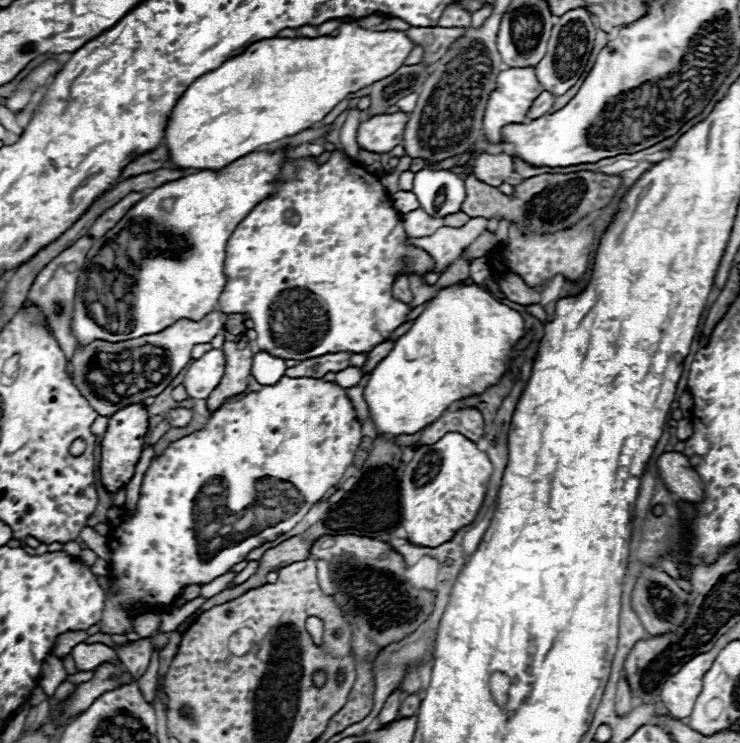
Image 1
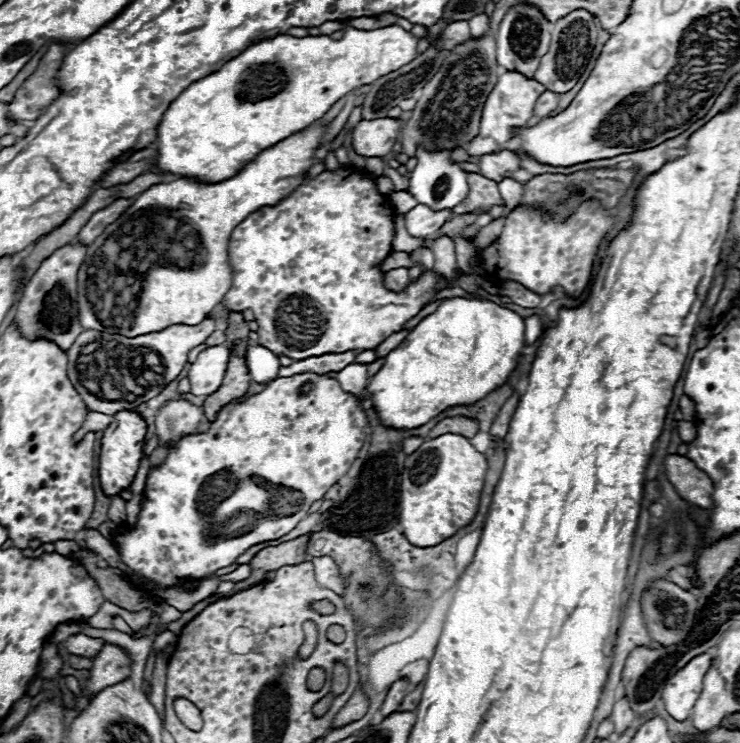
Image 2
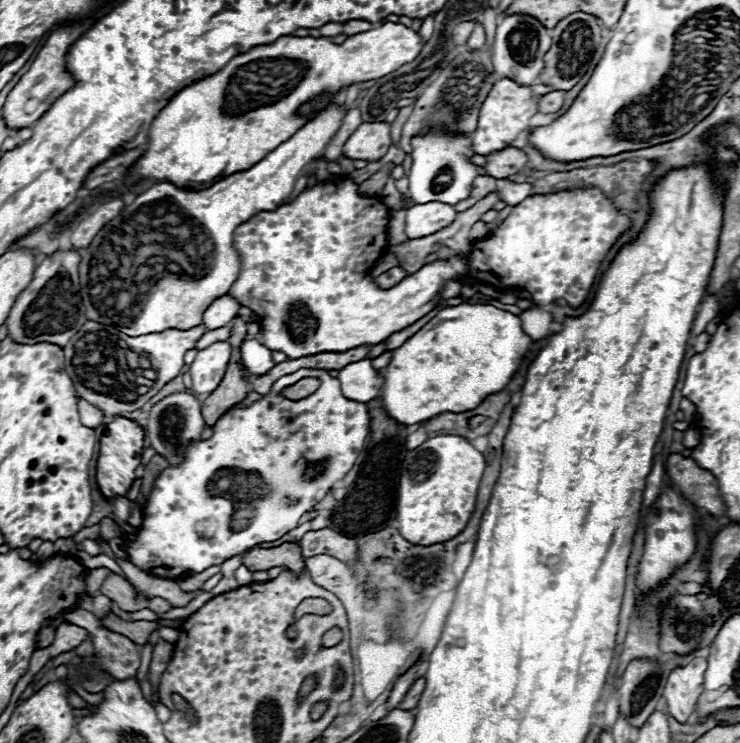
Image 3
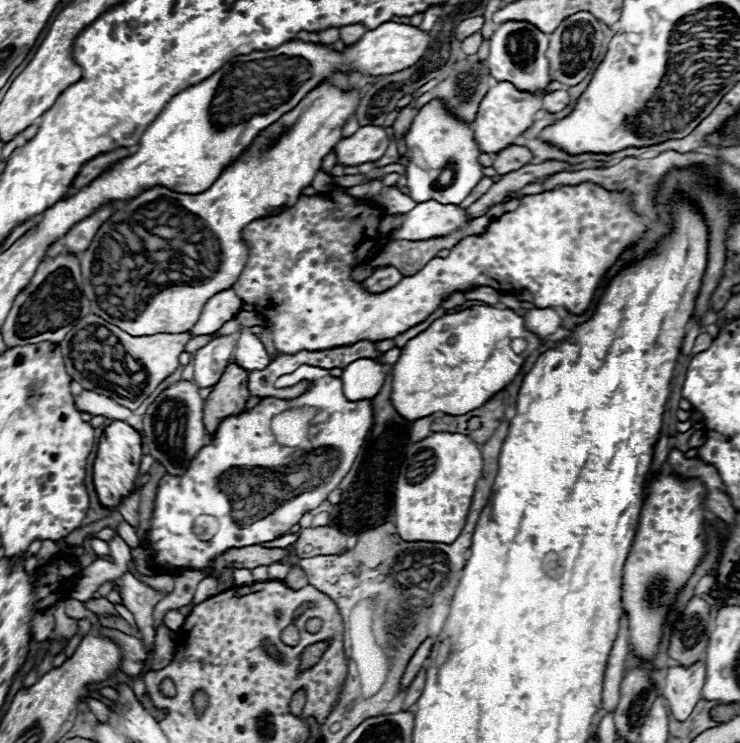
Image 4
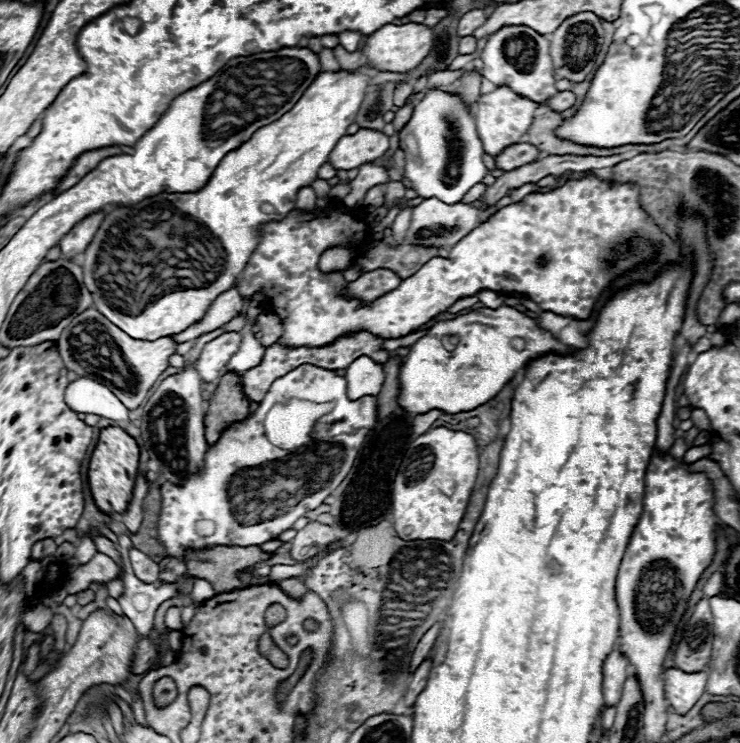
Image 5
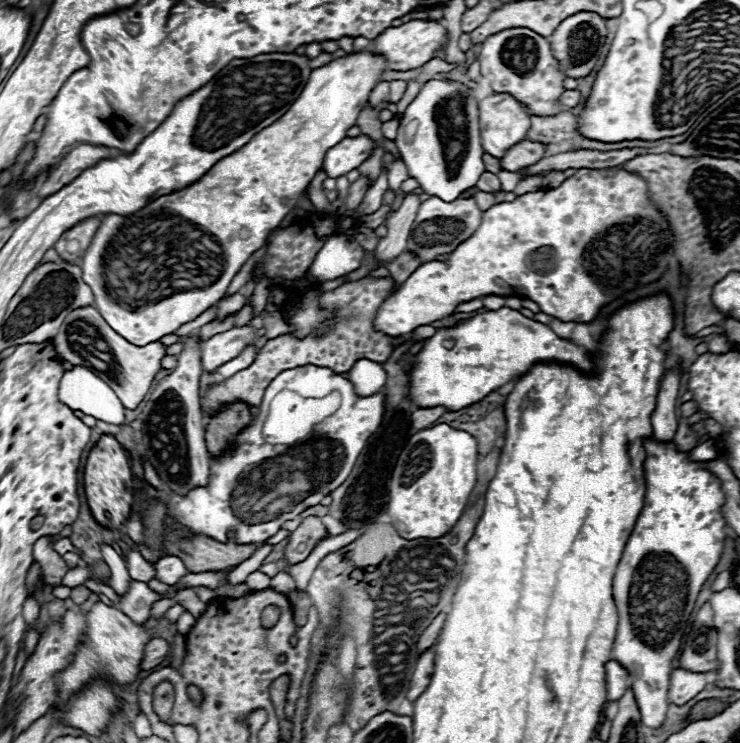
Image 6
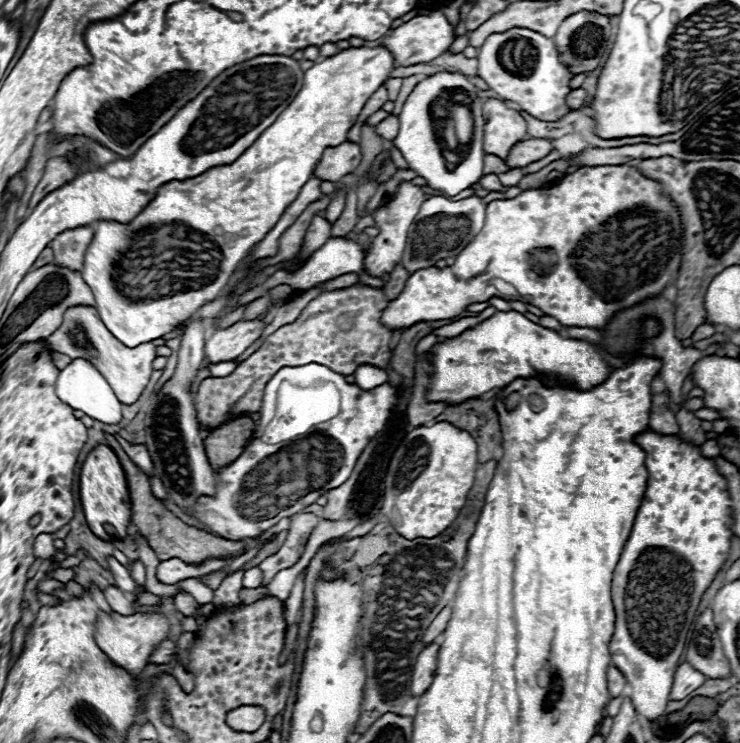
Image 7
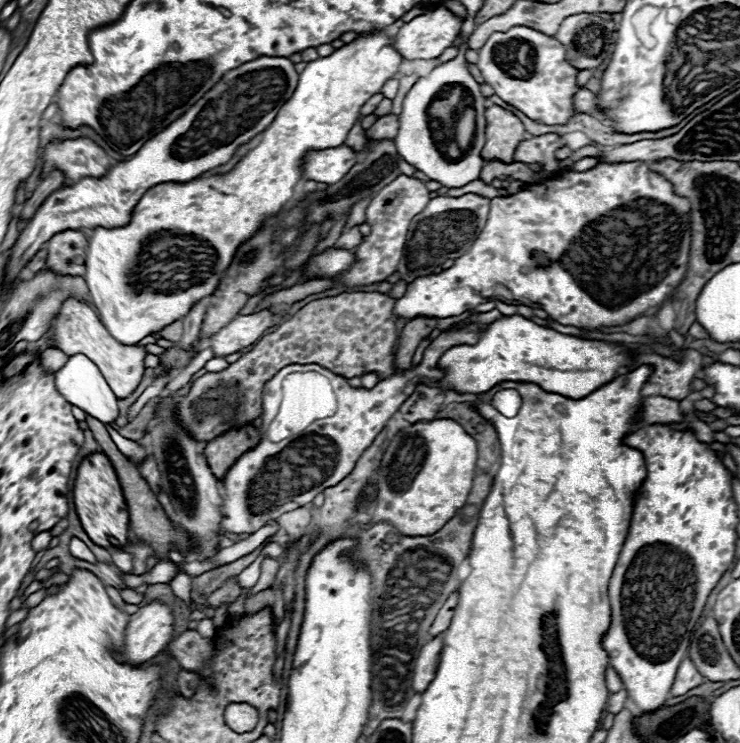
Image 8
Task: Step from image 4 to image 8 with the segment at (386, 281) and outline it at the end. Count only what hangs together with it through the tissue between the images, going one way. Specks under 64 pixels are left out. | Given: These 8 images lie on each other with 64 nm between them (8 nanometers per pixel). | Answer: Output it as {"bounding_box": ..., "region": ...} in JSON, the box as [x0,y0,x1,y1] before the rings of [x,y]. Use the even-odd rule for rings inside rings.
{"bounding_box":[176,292,398,442],"region":[[[344,292],[334,298],[320,298],[304,308],[300,308],[290,320],[282,322],[274,332],[264,334],[250,352],[242,354],[240,360],[232,362],[222,372],[206,372],[196,378],[190,386],[190,392],[182,396],[176,404],[178,420],[188,436],[198,442],[210,442],[214,436],[228,432],[230,428],[242,428],[244,424],[252,424],[262,414],[262,390],[268,380],[274,378],[278,370],[288,364],[318,364],[342,378],[360,378],[364,374],[378,374],[380,378],[388,378],[394,374],[394,346],[398,340],[398,328],[394,318],[396,300],[378,294],[378,292]]]}

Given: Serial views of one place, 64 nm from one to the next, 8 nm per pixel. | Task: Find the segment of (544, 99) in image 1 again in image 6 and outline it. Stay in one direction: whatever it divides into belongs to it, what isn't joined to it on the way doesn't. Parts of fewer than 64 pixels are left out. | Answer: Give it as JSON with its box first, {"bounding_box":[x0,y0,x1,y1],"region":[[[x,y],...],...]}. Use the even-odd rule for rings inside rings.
{"bounding_box":[560,90,582,108],"region":[[[566,90],[562,96],[560,96],[560,104],[564,104],[564,108],[574,108],[578,106],[582,100],[580,92],[578,90]]]}

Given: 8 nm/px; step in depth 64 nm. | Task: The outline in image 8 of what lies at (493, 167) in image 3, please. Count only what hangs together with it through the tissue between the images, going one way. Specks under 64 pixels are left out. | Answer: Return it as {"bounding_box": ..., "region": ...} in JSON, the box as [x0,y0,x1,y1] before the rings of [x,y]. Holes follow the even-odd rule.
{"bounding_box":[514,134,564,172],"region":[[[542,134],[542,136],[532,136],[530,140],[524,140],[516,152],[514,152],[514,162],[524,162],[524,164],[542,164],[544,170],[556,172],[558,170],[558,160],[554,152],[558,148],[564,148],[564,138],[558,134]]]}

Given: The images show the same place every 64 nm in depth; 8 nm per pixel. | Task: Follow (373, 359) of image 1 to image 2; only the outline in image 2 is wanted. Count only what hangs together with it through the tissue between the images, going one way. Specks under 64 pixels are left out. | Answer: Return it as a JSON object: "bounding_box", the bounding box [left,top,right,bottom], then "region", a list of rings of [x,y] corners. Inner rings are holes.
{"bounding_box":[376,330,412,358],"region":[[[400,330],[400,332],[394,332],[392,336],[388,336],[388,338],[376,348],[376,350],[378,350],[378,358],[390,354],[390,352],[392,352],[392,350],[394,350],[394,348],[396,348],[396,346],[398,346],[410,332],[412,332],[412,330]]]}

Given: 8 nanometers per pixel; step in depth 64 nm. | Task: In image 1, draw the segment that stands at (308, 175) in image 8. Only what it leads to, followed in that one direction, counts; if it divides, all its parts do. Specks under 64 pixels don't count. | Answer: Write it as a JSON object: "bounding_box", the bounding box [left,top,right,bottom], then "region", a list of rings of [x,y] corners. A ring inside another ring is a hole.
{"bounding_box":[356,112,408,154],"region":[[[404,112],[374,116],[370,120],[360,122],[356,142],[360,148],[374,154],[390,152],[394,146],[402,142],[402,132],[406,128],[406,122],[408,116]]]}

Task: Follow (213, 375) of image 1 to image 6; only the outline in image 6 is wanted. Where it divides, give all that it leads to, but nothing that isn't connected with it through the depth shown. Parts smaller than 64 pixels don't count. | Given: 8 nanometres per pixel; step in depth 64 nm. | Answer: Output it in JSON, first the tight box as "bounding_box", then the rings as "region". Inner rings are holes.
{"bounding_box":[202,324,258,372],"region":[[[250,324],[220,332],[204,342],[202,348],[202,366],[208,372],[214,372],[220,364],[236,358],[248,344],[258,338],[258,330]]]}

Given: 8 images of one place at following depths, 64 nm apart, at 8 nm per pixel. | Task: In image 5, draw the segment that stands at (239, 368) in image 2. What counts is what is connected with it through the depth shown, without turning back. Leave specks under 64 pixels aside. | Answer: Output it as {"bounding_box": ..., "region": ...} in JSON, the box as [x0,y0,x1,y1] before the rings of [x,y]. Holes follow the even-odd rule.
{"bounding_box":[204,372,250,446],"region":[[[234,372],[224,374],[220,386],[216,388],[216,394],[210,400],[210,408],[204,418],[206,442],[214,446],[230,424],[242,422],[248,416],[250,416],[250,402],[240,388],[238,376]]]}

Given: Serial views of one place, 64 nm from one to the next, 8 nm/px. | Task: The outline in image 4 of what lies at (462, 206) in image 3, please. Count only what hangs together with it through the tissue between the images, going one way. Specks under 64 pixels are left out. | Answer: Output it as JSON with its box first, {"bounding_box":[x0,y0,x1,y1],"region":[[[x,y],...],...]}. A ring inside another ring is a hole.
{"bounding_box":[458,176,494,208],"region":[[[484,176],[484,178],[482,178],[482,180],[472,188],[470,196],[466,196],[466,200],[462,200],[462,204],[458,204],[458,206],[460,206],[460,208],[468,208],[468,206],[470,206],[472,202],[476,202],[476,200],[478,200],[478,198],[480,198],[480,196],[482,196],[482,194],[492,186],[492,184],[494,184],[494,180],[488,178],[488,176]]]}

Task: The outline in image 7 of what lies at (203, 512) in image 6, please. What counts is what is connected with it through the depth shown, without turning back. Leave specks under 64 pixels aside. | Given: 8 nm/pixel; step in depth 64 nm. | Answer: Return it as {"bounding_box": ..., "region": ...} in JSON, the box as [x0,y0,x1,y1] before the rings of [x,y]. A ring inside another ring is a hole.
{"bounding_box":[198,364,402,540],"region":[[[322,364],[280,368],[264,388],[260,424],[254,434],[254,440],[232,464],[224,466],[218,472],[216,498],[204,496],[198,500],[198,522],[226,540],[256,538],[266,528],[278,524],[280,518],[288,518],[300,512],[302,508],[314,504],[316,498],[320,498],[332,488],[338,488],[350,478],[362,450],[386,426],[394,406],[400,402],[400,394],[402,390],[394,388],[390,382],[380,384],[372,390],[360,390],[356,384],[348,384],[342,374],[336,374]],[[294,378],[322,378],[326,382],[332,382],[340,392],[340,412],[334,418],[316,424],[312,428],[312,434],[302,440],[264,444],[260,436],[262,428],[268,424],[268,412],[274,412],[276,408],[278,386],[284,380],[294,382]]]}

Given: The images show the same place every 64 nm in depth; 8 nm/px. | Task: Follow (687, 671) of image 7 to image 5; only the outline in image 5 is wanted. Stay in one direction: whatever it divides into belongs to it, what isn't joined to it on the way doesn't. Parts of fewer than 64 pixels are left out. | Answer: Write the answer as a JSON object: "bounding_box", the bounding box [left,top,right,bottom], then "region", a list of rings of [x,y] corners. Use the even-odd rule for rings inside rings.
{"bounding_box":[666,668,708,712],"region":[[[678,668],[666,670],[666,700],[676,712],[688,712],[706,688],[708,672],[682,672]]]}

